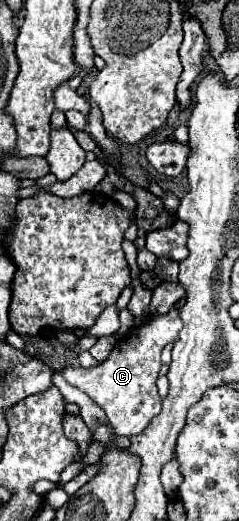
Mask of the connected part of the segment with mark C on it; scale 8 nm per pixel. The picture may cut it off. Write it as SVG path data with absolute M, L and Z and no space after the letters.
M171 310L165 316L149 316L147 326L139 326L137 334L123 338L121 342L117 342L117 346L111 350L109 358L101 364L97 364L95 368L65 368L63 376L69 384L73 384L75 388L83 390L107 416L107 420L111 422L111 426L115 428L117 436L133 436L133 434L141 434L149 422L153 420L153 416L157 416L161 412L161 398L157 394L157 374L161 368L161 350L165 348L165 344L173 344L179 336L179 328L183 326L179 312Z

